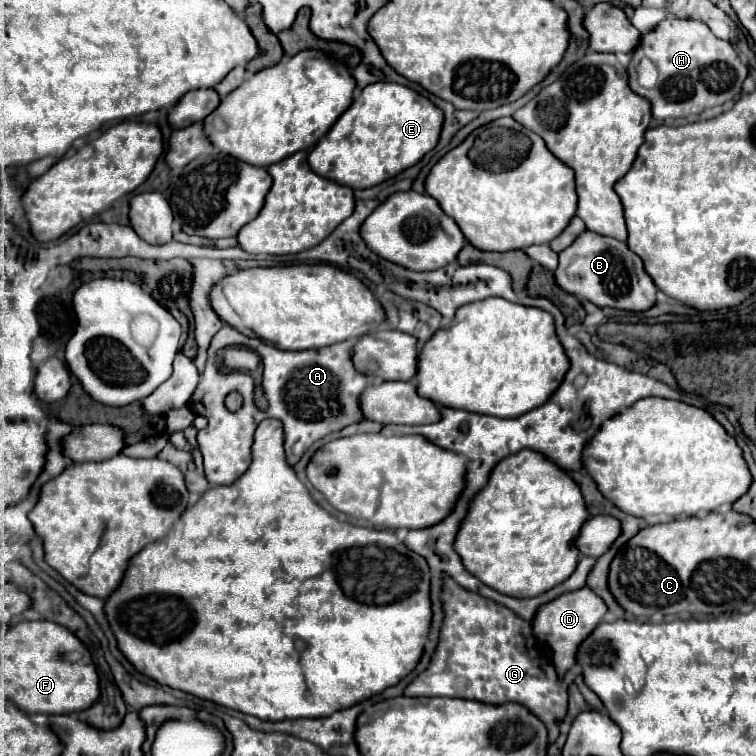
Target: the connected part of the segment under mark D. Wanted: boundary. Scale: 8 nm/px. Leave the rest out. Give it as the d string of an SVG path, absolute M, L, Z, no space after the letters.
M582 587L578 591L560 595L558 599L550 601L548 605L542 605L542 609L536 613L534 623L532 623L534 635L536 635L536 639L550 645L552 661L556 665L556 671L560 679L576 663L578 645L582 645L584 637L588 637L596 629L596 625L602 621L606 611L608 611L608 607L606 607L604 599L600 595L596 595L594 589Z

